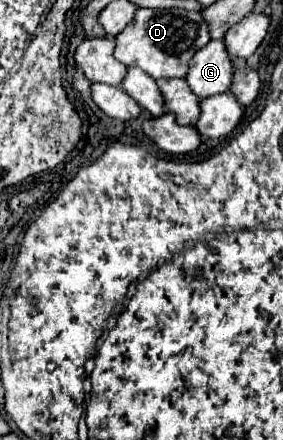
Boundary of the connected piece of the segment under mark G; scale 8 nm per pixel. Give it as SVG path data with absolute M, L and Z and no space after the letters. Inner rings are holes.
M212 39L206 47L194 53L186 81L200 99L226 93L230 89L232 61L222 39Z

